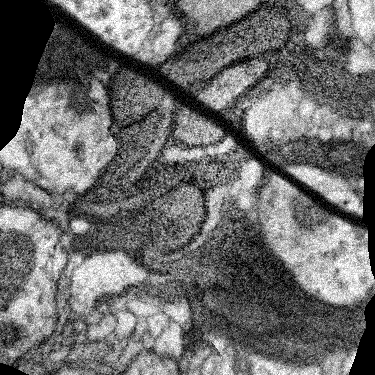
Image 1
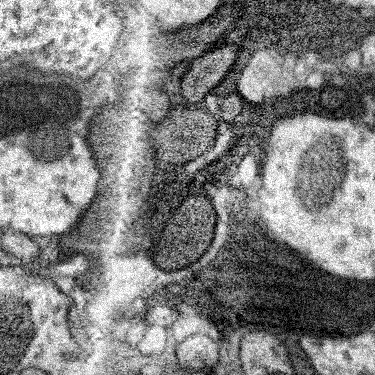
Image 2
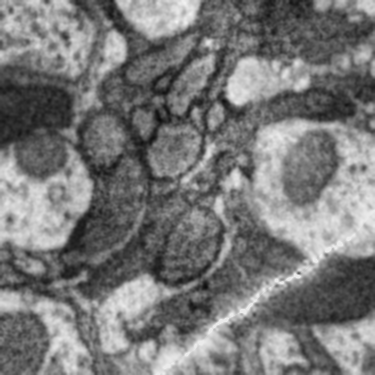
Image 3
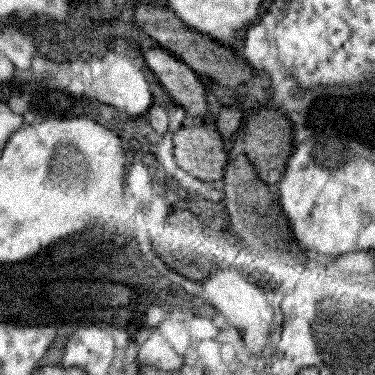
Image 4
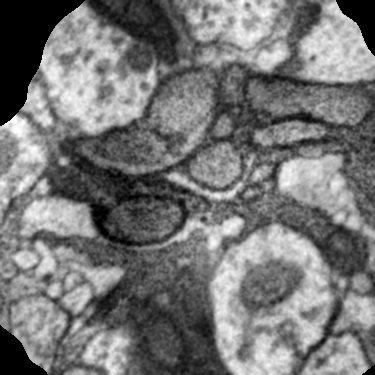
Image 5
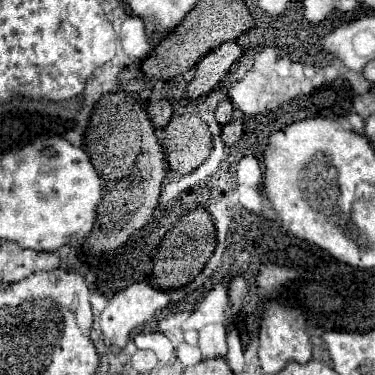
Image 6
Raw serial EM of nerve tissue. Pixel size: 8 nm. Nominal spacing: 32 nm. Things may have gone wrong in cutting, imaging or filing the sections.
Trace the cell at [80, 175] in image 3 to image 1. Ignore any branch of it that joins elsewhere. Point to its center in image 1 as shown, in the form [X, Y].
[62, 137]

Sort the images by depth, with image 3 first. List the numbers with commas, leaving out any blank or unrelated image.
3, 2, 4, 1, 5, 6

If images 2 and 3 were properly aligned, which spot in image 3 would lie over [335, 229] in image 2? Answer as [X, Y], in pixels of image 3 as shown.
[326, 221]

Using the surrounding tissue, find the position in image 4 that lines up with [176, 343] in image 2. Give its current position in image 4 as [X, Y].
[184, 354]

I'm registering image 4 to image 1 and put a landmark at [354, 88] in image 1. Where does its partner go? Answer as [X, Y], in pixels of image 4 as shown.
[57, 36]

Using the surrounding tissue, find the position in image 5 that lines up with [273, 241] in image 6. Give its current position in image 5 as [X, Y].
[192, 282]

